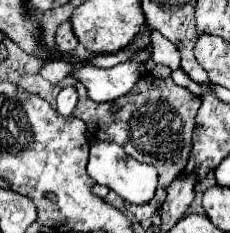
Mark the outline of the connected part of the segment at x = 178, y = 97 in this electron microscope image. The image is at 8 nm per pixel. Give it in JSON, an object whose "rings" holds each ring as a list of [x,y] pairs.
{"rings":[[[151,73],[139,77],[135,91],[123,95],[117,105],[121,105],[119,113],[111,113],[111,103],[95,103],[87,97],[85,87],[75,83],[79,91],[79,103],[73,111],[73,117],[85,121],[87,129],[93,137],[101,141],[115,141],[125,147],[125,153],[141,163],[149,163],[159,171],[159,187],[157,187],[157,207],[165,201],[165,191],[175,177],[179,177],[187,165],[191,151],[191,135],[195,127],[195,115],[199,109],[199,97],[191,91],[177,87],[173,79],[159,79]]]}

